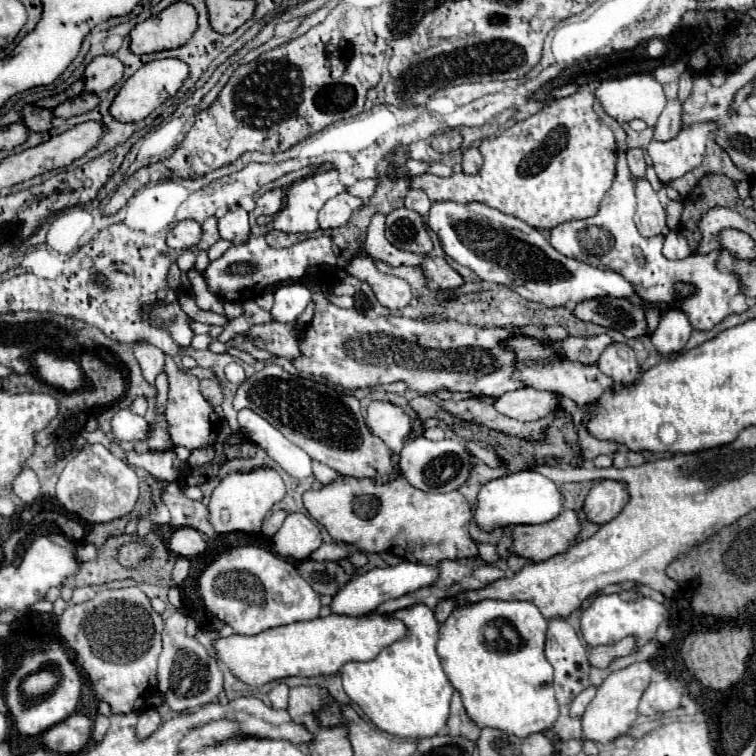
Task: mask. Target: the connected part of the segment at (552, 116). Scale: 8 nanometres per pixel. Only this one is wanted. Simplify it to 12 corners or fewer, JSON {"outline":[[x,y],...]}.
{"outline":[[593,91],[481,143],[475,175],[411,179],[535,229],[597,213],[615,137]]}

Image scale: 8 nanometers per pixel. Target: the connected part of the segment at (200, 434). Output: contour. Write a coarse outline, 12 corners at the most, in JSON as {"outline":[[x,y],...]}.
{"outline":[[165,361],[173,445],[213,445],[221,419],[199,379]]}

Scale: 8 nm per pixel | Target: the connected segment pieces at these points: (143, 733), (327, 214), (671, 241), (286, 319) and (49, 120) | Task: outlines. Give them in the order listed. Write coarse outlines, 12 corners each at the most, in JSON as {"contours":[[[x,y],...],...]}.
{"contours":[[[151,707],[139,713],[137,737],[141,741],[161,725],[159,713]],[[353,195],[329,199],[319,211],[320,229],[345,225]],[[679,231],[665,237],[663,255],[667,259],[685,259],[691,249]],[[305,285],[275,291],[271,319],[295,323],[311,301]],[[37,105],[23,109],[31,131],[45,133],[53,127],[53,111]]]}

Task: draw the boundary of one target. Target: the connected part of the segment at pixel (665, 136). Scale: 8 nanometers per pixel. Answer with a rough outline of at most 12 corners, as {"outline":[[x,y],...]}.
{"outline":[[669,101],[653,139],[669,141],[681,131],[681,101]]}

